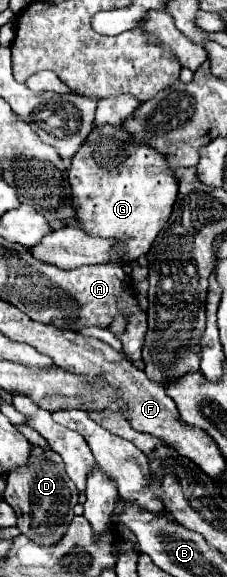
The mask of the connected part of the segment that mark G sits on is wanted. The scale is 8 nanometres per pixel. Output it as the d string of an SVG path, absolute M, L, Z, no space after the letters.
M94 127L72 157L68 179L82 229L90 235L122 239L130 261L148 253L178 195L178 181L166 157L146 143L136 143L126 127Z

